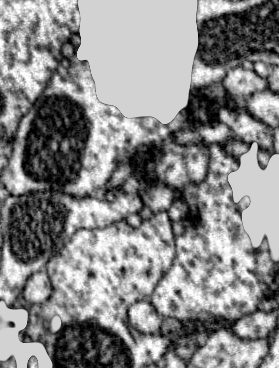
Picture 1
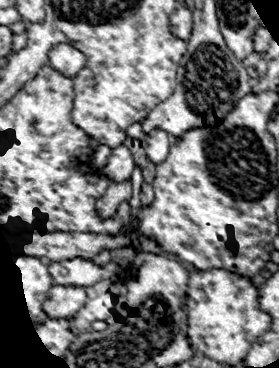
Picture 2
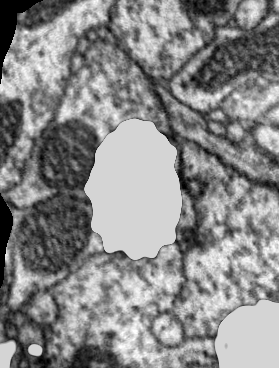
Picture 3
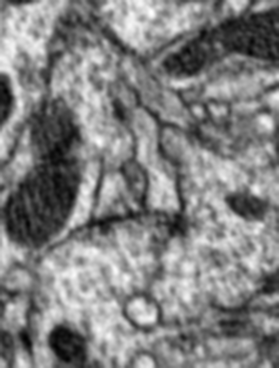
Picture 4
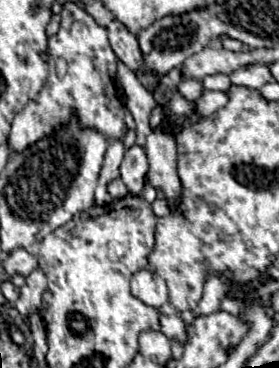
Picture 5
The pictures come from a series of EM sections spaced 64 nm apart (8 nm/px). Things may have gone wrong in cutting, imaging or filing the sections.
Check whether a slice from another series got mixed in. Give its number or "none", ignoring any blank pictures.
none

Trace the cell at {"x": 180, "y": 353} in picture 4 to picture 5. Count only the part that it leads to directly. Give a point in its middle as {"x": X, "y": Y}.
{"x": 173, "y": 327}

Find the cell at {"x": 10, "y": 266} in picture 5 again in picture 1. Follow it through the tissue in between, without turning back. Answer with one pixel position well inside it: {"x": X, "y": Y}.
{"x": 38, "y": 290}

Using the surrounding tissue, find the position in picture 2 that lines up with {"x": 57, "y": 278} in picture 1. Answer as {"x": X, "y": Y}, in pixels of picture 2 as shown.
{"x": 165, "y": 43}

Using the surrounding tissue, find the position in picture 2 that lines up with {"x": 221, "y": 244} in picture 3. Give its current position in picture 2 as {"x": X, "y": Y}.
{"x": 63, "y": 167}

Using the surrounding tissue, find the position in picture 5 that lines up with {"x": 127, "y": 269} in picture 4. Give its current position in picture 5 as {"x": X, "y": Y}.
{"x": 130, "y": 247}

